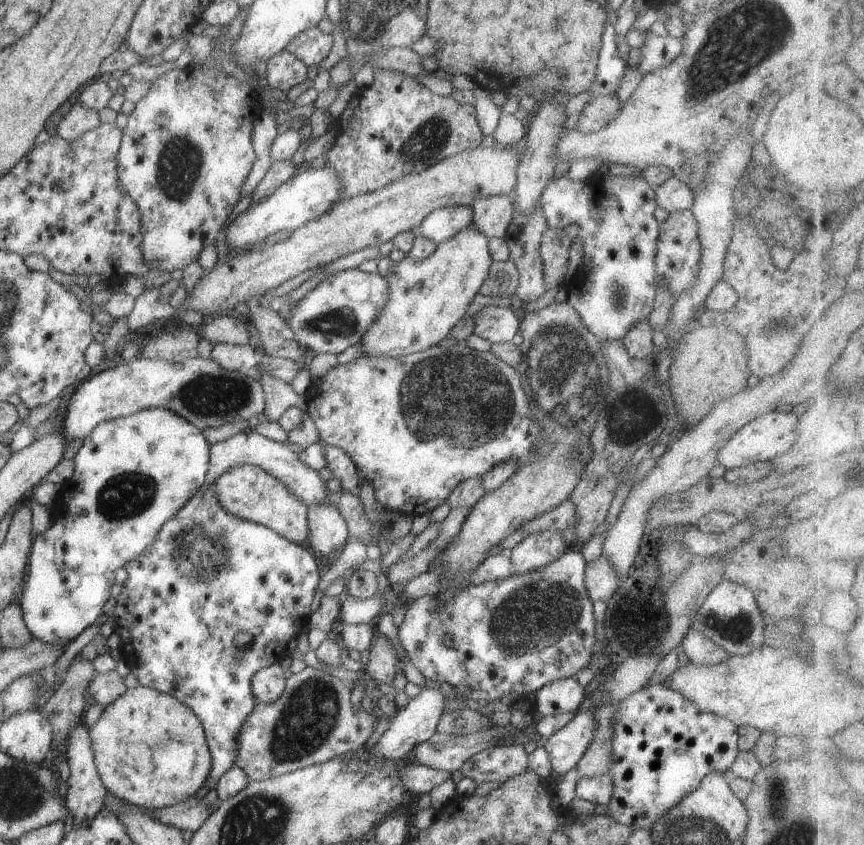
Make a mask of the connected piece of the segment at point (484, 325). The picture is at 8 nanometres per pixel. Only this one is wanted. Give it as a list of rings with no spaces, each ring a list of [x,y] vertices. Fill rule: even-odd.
[[[485,306],[474,315],[474,335],[488,342],[512,343],[518,330],[520,318],[514,314],[513,308]]]

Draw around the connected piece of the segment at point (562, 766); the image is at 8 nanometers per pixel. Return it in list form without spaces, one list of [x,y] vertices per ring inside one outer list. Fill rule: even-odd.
[[[581,709],[576,716],[548,738],[544,748],[548,752],[552,771],[563,778],[582,758],[595,731],[590,710]]]

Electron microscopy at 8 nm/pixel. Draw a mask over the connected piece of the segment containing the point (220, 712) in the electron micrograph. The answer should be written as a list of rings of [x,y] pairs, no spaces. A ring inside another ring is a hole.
[[[209,485],[200,488],[194,494],[194,497],[178,510],[176,516],[171,517],[158,530],[156,540],[152,542],[152,545],[147,547],[138,557],[126,563],[123,568],[128,573],[128,580],[124,582],[122,592],[120,592],[117,598],[116,608],[110,614],[110,617],[113,618],[116,624],[115,632],[120,635],[120,649],[123,653],[122,660],[128,665],[131,673],[136,676],[136,680],[140,683],[140,686],[149,687],[176,698],[178,702],[190,708],[200,720],[211,755],[211,772],[208,782],[205,785],[209,786],[210,789],[216,788],[216,784],[222,778],[222,774],[226,774],[228,768],[232,768],[234,765],[240,728],[257,706],[251,690],[252,676],[262,668],[281,663],[284,654],[288,654],[289,652],[290,640],[298,637],[304,628],[307,627],[312,602],[314,602],[316,592],[319,590],[320,583],[322,582],[322,573],[318,571],[316,556],[309,550],[306,543],[298,545],[289,542],[286,538],[279,536],[266,526],[257,525],[251,521],[246,521],[228,514],[226,510],[223,510],[220,502],[216,500],[214,486]],[[240,632],[247,632],[252,635],[252,640],[243,647],[237,646],[236,642],[234,642],[234,639]]]

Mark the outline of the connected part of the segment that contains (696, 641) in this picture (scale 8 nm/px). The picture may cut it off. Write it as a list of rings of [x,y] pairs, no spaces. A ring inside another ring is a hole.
[[[694,627],[688,629],[682,640],[682,648],[689,660],[697,665],[717,665],[730,656],[722,647],[706,638]]]

